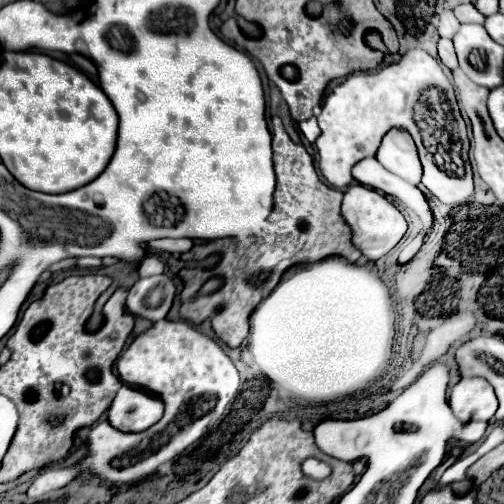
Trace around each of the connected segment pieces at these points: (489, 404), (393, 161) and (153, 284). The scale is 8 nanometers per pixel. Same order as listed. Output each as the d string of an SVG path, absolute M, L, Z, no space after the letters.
M462 377L452 387L450 407L460 421L490 421L498 409L498 399L486 379Z
M392 129L384 139L380 149L376 151L376 159L394 175L404 181L418 185L422 177L422 165L416 153L416 145L406 131Z
M166 275L138 279L128 291L126 307L132 315L144 317L152 323L164 319L172 307L176 287Z

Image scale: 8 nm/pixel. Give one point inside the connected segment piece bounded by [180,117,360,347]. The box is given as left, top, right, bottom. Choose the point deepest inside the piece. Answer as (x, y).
(306, 226)

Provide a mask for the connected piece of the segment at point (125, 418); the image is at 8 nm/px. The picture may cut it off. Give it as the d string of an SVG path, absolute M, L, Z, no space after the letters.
M122 385L108 407L108 423L124 433L140 433L160 421L164 403L146 391Z

